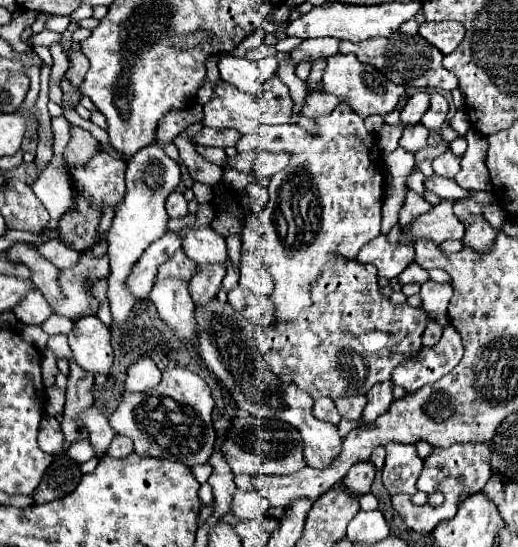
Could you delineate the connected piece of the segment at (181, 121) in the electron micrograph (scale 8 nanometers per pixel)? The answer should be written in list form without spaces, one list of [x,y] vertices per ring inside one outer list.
[[[193,105],[191,109],[181,109],[181,111],[171,111],[167,117],[163,117],[163,121],[159,121],[159,129],[155,133],[155,141],[157,143],[169,143],[173,141],[175,135],[179,135],[185,127],[199,123],[203,119],[203,111],[201,105]]]

